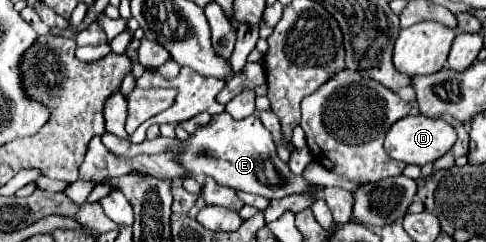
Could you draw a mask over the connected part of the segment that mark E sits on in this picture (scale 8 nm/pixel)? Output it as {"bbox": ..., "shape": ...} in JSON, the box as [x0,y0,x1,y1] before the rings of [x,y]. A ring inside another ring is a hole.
{"bbox":[102,112,314,198],"shape":[[[222,112],[218,116],[212,116],[212,122],[208,126],[202,126],[194,136],[190,136],[186,142],[180,140],[170,140],[170,138],[156,138],[156,140],[146,140],[142,144],[132,144],[124,138],[118,138],[110,132],[102,134],[104,146],[120,156],[136,156],[136,154],[152,154],[152,152],[162,152],[170,148],[170,144],[178,144],[178,160],[190,168],[192,176],[212,176],[218,184],[258,194],[264,198],[284,198],[290,194],[310,194],[314,184],[304,180],[302,176],[294,176],[288,168],[286,162],[282,162],[276,154],[276,144],[272,140],[272,134],[266,132],[258,116],[248,116],[244,120],[234,120],[230,114]],[[266,168],[274,168],[280,174],[280,184],[270,184],[266,178]]]}

